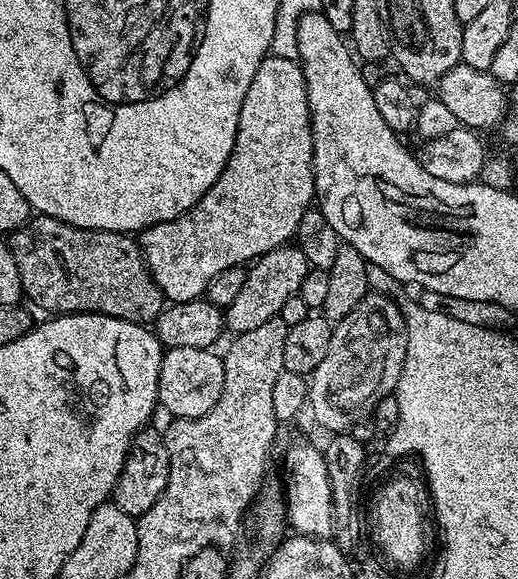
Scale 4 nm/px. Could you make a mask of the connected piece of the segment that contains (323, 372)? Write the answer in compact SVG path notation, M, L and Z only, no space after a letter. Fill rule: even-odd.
M367 292L333 327L328 353L309 375L309 413L314 413L315 420L329 432L348 432L397 391L406 355L406 322L399 303L393 300L385 293Z

